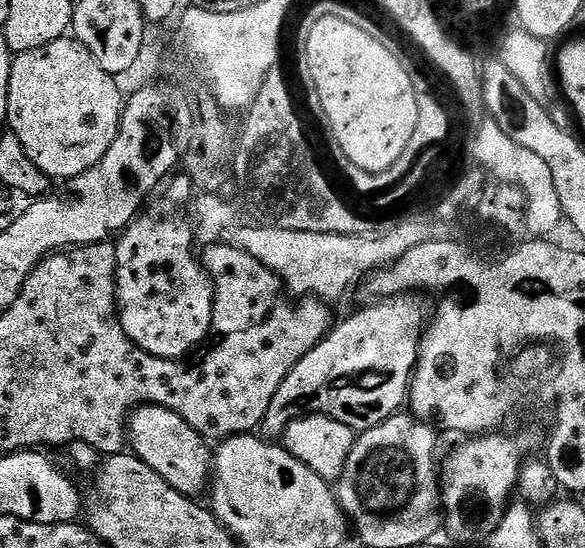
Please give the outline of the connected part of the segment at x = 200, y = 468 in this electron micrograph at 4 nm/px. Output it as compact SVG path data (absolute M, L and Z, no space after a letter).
M145 404L131 413L126 425L126 436L136 457L146 462L146 466L150 466L154 474L161 476L183 496L199 497L199 492L209 487L213 449L185 420L178 418L178 414L153 404Z

